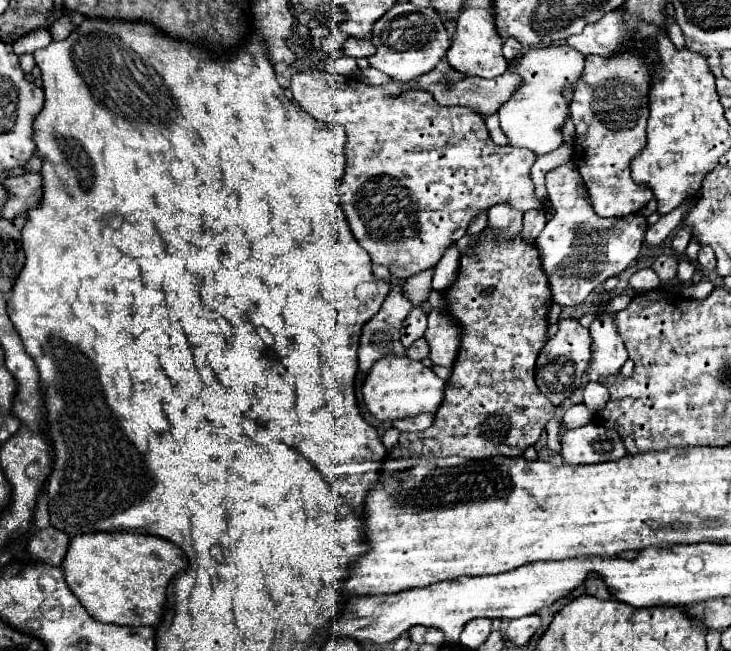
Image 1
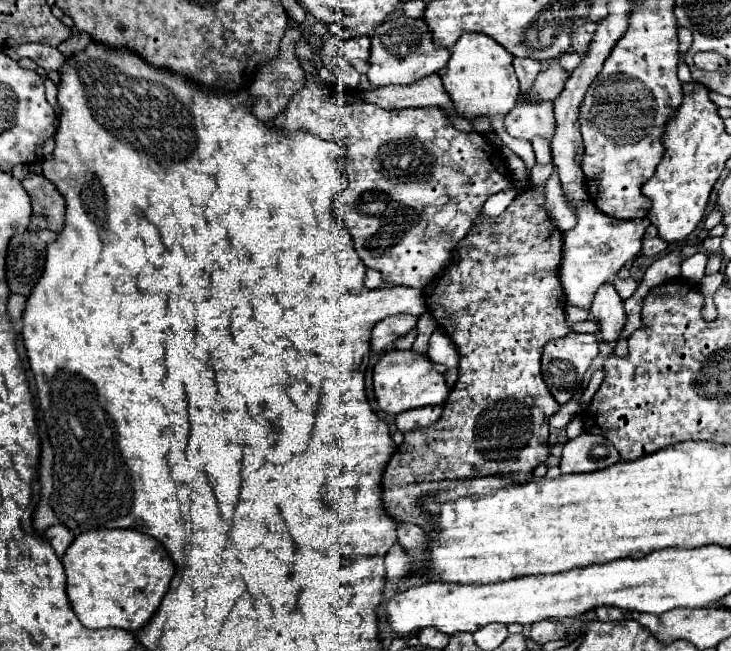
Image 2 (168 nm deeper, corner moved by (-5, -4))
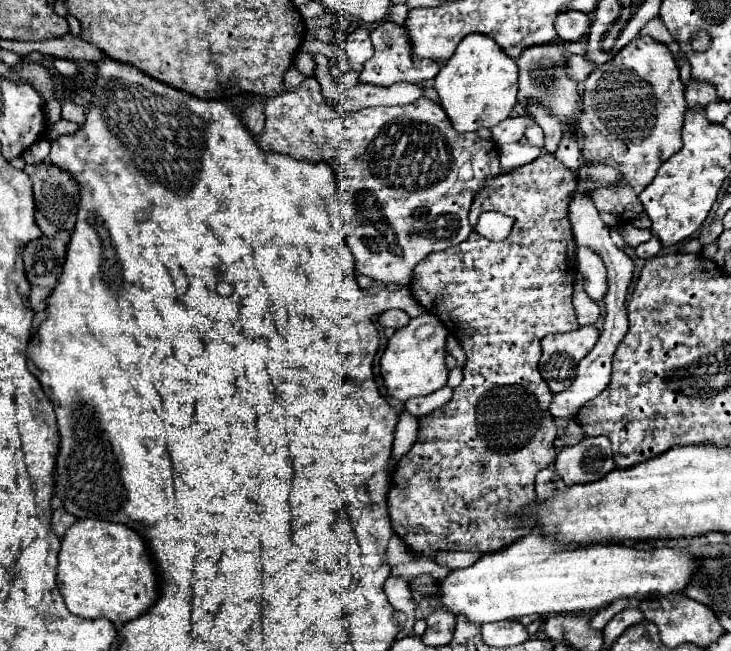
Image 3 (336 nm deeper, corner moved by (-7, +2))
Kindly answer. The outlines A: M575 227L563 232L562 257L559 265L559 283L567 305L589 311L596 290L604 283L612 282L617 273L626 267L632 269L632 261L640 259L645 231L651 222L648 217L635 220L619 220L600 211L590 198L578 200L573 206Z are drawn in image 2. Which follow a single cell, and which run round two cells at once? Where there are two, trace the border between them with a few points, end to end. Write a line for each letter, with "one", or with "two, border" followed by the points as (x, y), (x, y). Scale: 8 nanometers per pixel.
A: one

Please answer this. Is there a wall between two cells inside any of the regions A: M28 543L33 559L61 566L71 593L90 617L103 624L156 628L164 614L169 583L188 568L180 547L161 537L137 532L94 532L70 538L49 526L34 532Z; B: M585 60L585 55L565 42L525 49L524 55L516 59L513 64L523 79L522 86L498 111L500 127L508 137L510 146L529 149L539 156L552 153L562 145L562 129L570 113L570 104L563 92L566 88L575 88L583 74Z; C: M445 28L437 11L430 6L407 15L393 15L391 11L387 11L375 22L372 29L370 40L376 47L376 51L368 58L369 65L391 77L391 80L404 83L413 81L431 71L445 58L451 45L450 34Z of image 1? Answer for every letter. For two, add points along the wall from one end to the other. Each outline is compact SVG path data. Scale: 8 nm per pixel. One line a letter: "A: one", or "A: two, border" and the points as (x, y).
A: two, border (70, 538), (66, 552), (61, 565)
B: one
C: one

